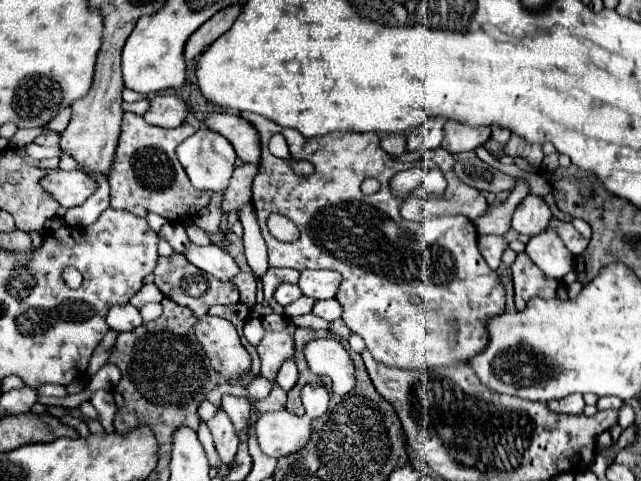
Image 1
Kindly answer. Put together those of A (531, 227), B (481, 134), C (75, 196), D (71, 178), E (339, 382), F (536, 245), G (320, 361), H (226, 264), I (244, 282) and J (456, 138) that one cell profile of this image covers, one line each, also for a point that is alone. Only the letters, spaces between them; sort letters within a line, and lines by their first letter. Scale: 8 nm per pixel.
A
B J
C D
E G
F
H
I

